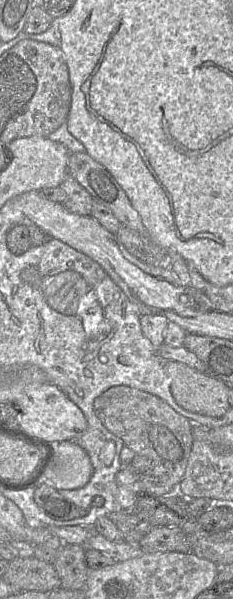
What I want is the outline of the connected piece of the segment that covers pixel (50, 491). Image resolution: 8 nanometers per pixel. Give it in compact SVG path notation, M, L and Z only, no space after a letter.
M47 482L34 487L34 501L40 509L54 521L54 526L86 526L93 528L96 520L101 516L109 516L115 511L114 496L104 497L107 503L100 507L91 506L88 512L84 512L60 494Z

